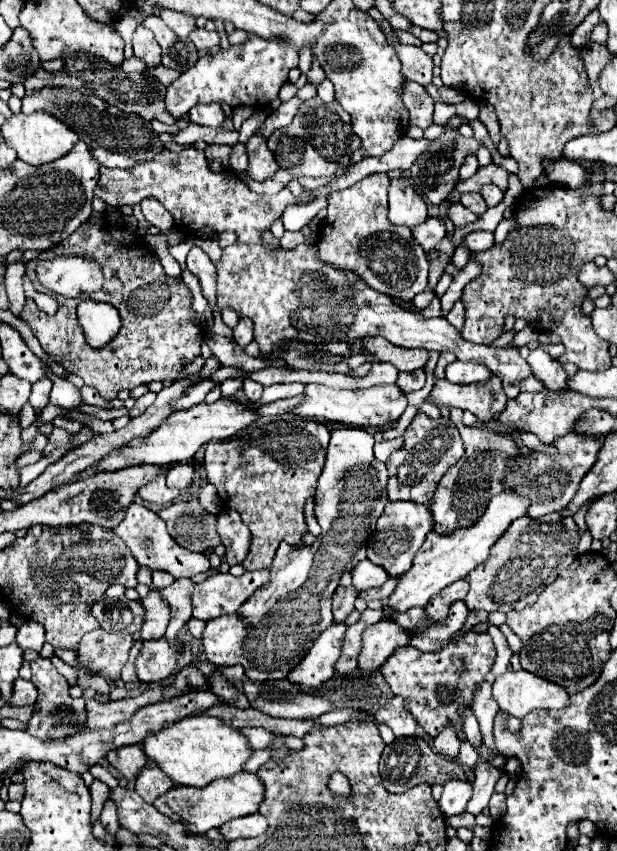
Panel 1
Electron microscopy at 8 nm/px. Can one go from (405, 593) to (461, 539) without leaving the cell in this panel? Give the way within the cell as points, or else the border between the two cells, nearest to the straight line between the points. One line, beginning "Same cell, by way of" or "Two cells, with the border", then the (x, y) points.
Same cell, by way of (434, 565)

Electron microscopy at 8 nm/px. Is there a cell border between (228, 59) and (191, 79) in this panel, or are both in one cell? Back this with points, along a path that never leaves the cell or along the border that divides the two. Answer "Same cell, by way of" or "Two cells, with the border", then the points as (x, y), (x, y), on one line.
Same cell, by way of (189, 77)

